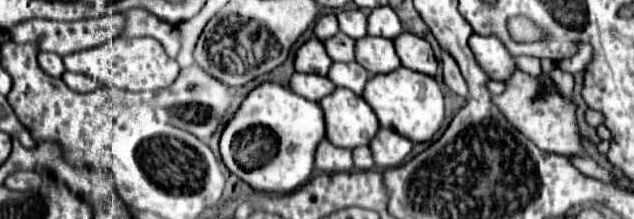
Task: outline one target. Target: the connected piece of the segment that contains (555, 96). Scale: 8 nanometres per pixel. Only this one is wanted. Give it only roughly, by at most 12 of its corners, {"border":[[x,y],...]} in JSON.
{"border":[[515,70],[491,102],[543,152],[581,152],[575,104]]}

